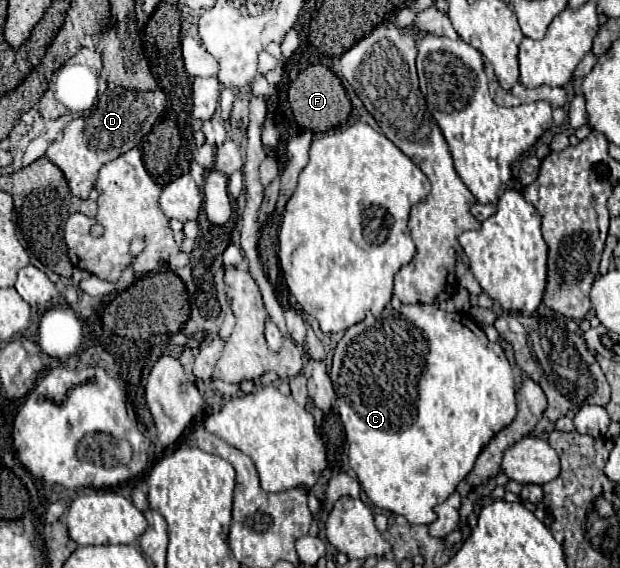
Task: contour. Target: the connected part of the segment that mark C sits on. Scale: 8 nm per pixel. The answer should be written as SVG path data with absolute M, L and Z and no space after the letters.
M404 305L398 313L390 309L386 315L392 319L392 323L384 323L384 311L376 319L368 315L362 323L350 327L346 335L340 339L334 351L334 363L330 369L330 379L334 383L336 399L338 399L338 413L344 423L346 439L348 439L348 457L350 467L356 471L360 487L370 497L370 501L386 511L392 511L396 515L404 515L410 523L416 525L430 525L436 519L434 507L444 503L458 487L458 483L472 471L476 457L484 449L484 445L506 425L512 423L516 417L516 399L514 399L514 377L510 363L498 343L492 343L486 339L484 331L476 325L476 321L466 313L446 313L438 309L436 305Z

